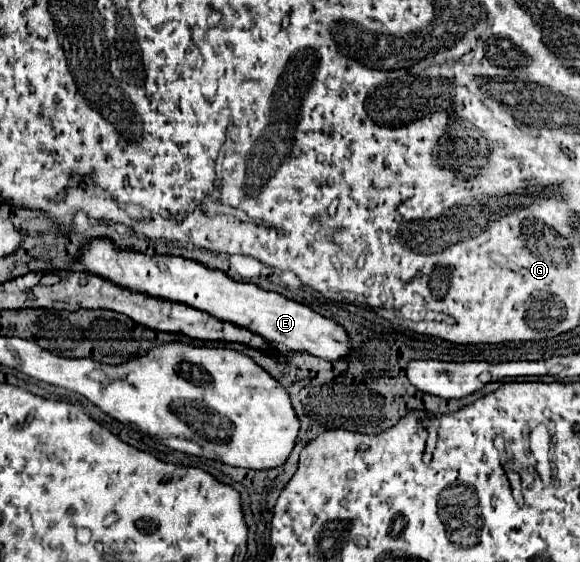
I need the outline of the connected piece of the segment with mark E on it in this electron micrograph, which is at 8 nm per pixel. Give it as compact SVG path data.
M107 238L91 240L83 248L81 270L93 272L109 282L115 282L123 288L145 292L155 298L165 298L173 302L189 304L197 310L209 312L219 320L227 320L251 332L257 332L265 340L279 346L283 352L307 352L311 356L323 358L327 362L347 360L351 356L351 342L341 324L331 318L325 318L305 304L293 302L277 292L265 292L249 282L235 282L219 270L201 266L199 262L185 260L179 256L145 256L141 252L117 250Z

